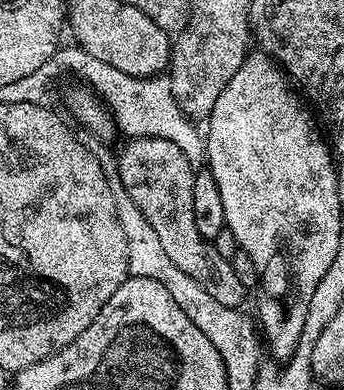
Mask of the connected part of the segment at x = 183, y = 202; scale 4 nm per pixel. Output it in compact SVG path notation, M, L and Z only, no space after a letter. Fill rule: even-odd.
M127 138L123 147L118 147L119 175L121 184L125 184L125 192L141 208L145 220L153 232L161 239L161 248L185 276L193 276L213 300L226 306L242 307L249 294L249 288L237 280L237 272L233 272L228 258L221 256L217 248L197 232L196 221L193 220L193 182L196 167L173 144L173 140L160 138Z

